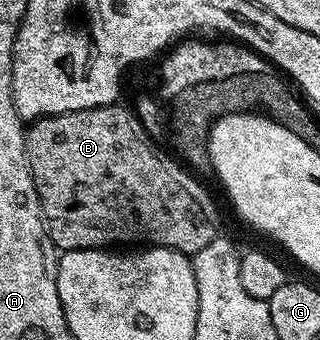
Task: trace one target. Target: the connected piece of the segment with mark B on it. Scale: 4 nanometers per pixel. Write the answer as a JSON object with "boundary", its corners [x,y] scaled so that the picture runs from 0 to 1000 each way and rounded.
{"boundary":[[[384,303],[325,306],[313,318],[272,318],[269,324],[231,324],[178,341],[131,341],[84,379],[75,406],[75,435],[88,444],[88,485],[106,524],[106,547],[119,559],[125,585],[125,621],[144,650],[150,694],[178,732],[200,741],[228,741],[238,729],[331,729],[353,724],[484,724],[494,729],[541,729],[581,756],[619,747],[641,724],[675,703],[675,600],[663,576],[622,541],[616,521],[563,474],[541,465],[488,415],[463,403],[463,388],[428,347],[409,315],[384,318]]]}

